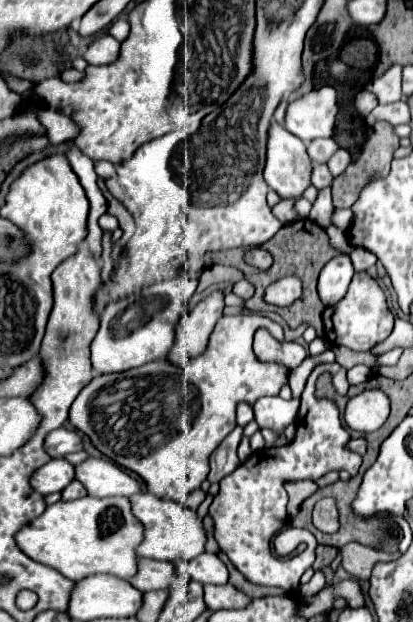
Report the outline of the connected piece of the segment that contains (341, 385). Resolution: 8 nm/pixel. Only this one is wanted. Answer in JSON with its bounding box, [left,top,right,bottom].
[209,362,361,592]

